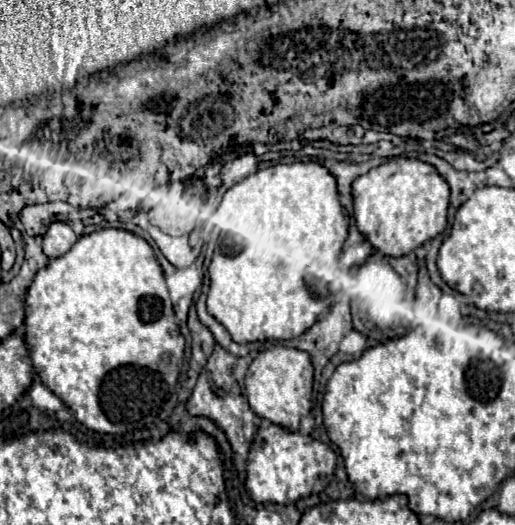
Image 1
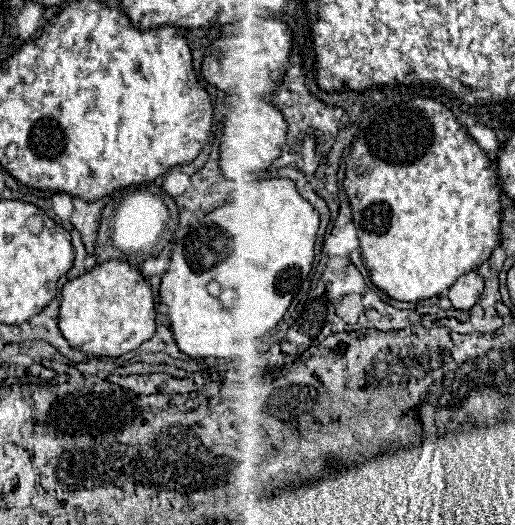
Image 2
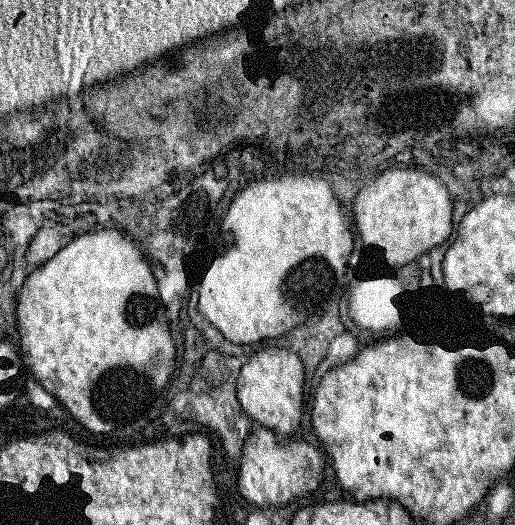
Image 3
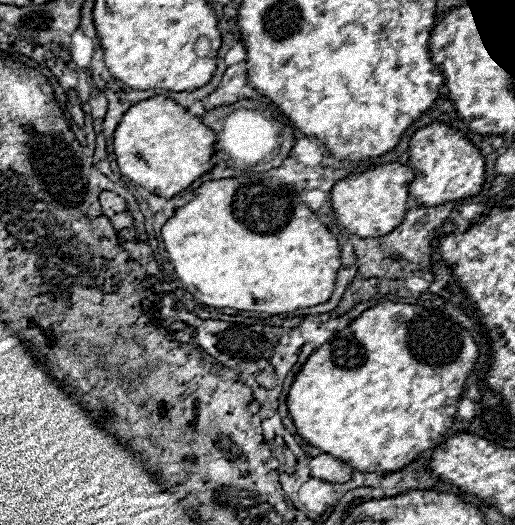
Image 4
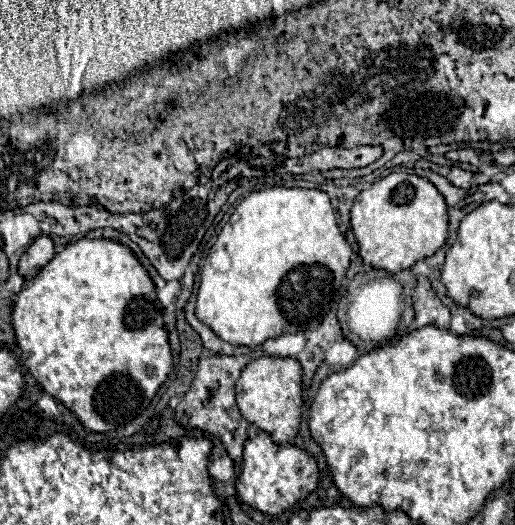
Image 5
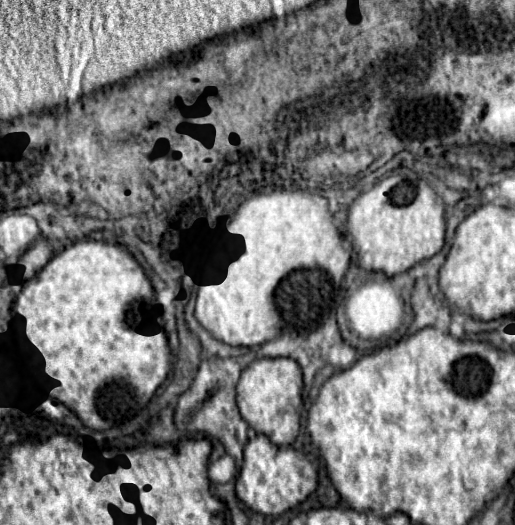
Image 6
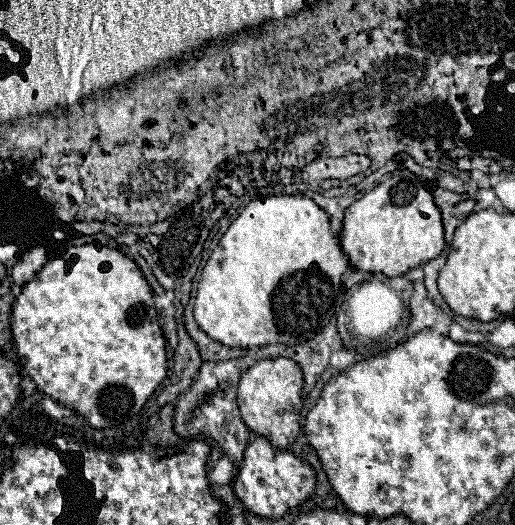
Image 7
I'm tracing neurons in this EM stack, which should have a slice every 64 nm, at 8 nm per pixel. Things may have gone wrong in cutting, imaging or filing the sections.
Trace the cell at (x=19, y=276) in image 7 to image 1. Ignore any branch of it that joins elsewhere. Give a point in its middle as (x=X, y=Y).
(x=58, y=241)

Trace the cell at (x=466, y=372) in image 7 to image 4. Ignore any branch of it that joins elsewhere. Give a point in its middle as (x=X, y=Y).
(x=341, y=42)

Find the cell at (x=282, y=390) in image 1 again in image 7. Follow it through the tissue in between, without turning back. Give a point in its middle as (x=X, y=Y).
(x=270, y=393)

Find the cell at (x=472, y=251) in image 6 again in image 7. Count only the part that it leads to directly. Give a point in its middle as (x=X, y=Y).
(x=498, y=263)

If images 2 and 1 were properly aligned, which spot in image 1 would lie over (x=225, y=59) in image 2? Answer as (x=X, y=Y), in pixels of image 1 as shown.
(x=312, y=473)

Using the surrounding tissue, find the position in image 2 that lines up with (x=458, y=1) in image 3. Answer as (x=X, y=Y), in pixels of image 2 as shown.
(x=41, y=517)

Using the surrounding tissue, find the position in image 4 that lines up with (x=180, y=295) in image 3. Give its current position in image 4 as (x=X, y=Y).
(x=317, y=322)

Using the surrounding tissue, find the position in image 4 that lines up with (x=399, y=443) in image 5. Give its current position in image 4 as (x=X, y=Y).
(x=371, y=63)

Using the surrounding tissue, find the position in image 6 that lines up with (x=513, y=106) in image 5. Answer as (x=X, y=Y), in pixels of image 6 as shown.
(x=513, y=106)

